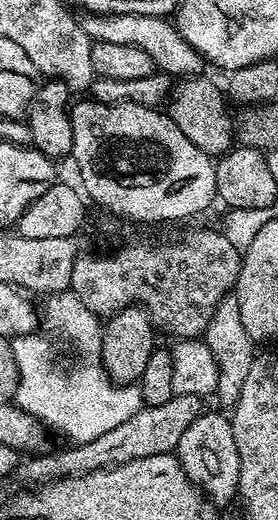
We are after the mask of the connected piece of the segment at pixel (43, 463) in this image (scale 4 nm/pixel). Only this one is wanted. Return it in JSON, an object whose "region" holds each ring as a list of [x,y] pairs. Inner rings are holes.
{"region":[[[174,395],[173,399],[163,405],[155,407],[142,406],[135,413],[135,417],[127,417],[123,425],[115,425],[115,429],[103,433],[103,437],[95,437],[95,441],[87,441],[76,445],[66,446],[66,451],[57,451],[54,455],[50,453],[37,453],[26,458],[19,468],[20,478],[25,478],[29,485],[40,485],[51,483],[54,479],[66,479],[68,475],[86,475],[88,471],[100,471],[103,467],[118,467],[127,461],[135,461],[139,457],[155,457],[156,455],[168,455],[176,452],[179,445],[179,437],[193,421],[203,414],[202,396],[199,395]]]}

